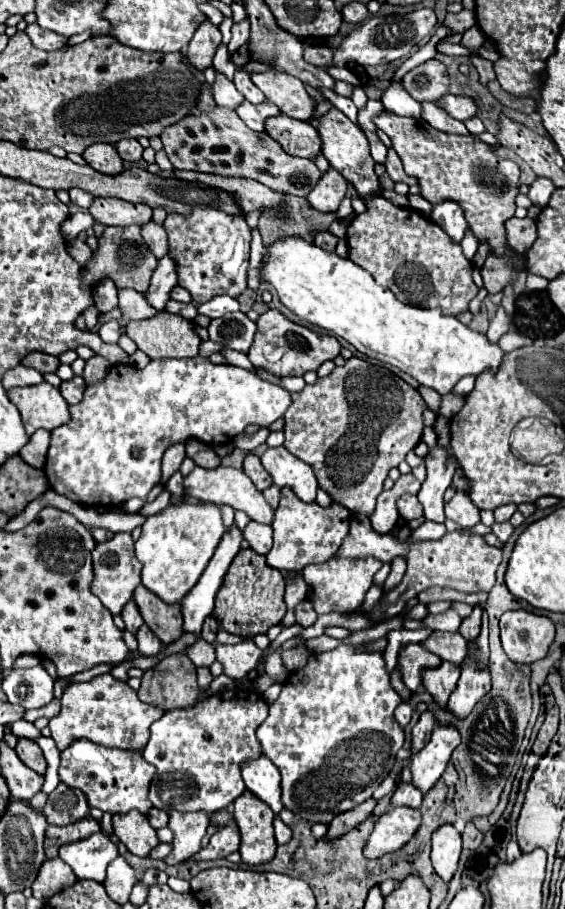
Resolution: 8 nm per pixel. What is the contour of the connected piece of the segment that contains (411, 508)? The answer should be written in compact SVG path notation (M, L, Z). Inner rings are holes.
M404 494L400 500L398 500L398 512L404 520L414 520L414 518L422 518L424 512L422 512L422 504L418 502L416 496L410 496L410 494Z

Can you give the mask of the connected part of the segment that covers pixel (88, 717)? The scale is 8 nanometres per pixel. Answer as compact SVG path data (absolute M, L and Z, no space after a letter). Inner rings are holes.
M102 674L90 682L66 686L62 694L62 710L58 716L50 718L48 726L58 750L64 750L70 742L78 738L88 738L96 744L120 750L142 750L150 738L150 724L162 714L164 710L142 702L136 690L132 690L126 682L116 680L110 674Z

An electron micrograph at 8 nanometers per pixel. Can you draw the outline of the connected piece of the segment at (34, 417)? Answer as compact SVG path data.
M48 382L26 388L12 388L8 390L8 398L20 410L28 436L32 436L38 428L54 430L70 420L68 402L62 398L60 390Z

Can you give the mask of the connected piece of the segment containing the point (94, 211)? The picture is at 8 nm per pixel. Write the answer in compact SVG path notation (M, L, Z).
M94 198L90 214L104 226L146 224L152 220L152 208L146 204L132 204L120 198Z

